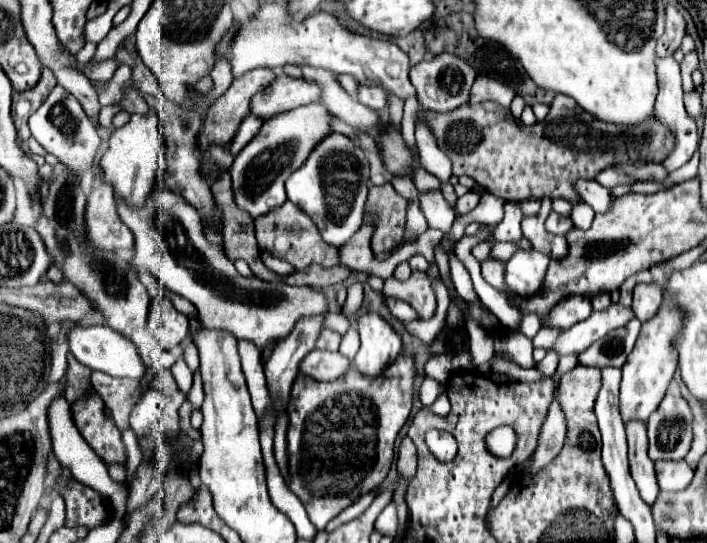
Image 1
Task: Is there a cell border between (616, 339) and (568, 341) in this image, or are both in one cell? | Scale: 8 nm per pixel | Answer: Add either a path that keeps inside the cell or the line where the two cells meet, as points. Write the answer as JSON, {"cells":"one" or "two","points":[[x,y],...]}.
{"cells":"two","points":[[579,354],[587,350],[593,342],[604,338],[611,330],[625,326],[627,322],[636,317]]}

